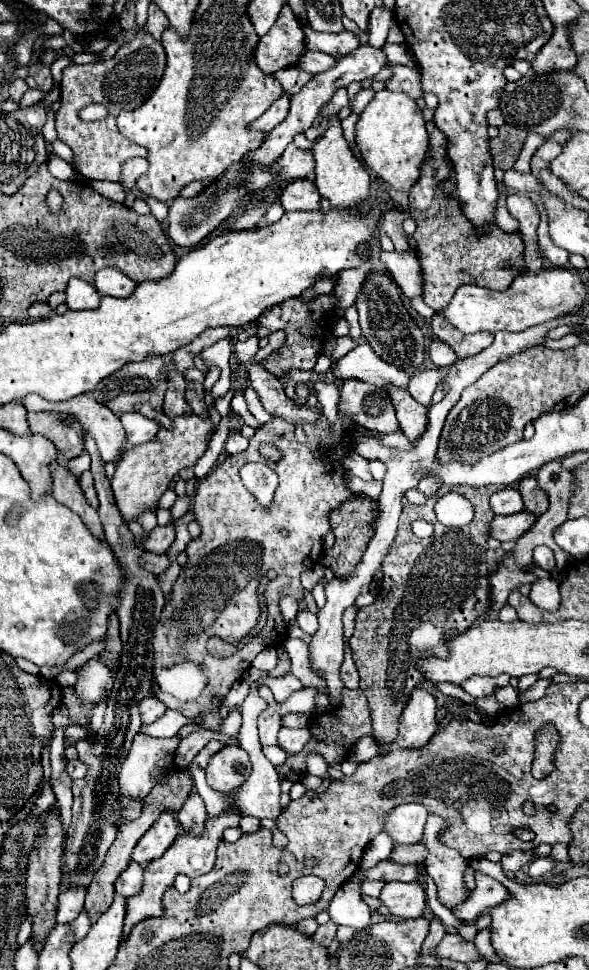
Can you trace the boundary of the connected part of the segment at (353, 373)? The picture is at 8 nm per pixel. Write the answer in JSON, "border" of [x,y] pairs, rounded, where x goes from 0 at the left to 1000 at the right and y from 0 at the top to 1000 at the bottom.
{"border":[[[608,355],[601,361],[594,361],[587,367],[581,367],[574,371],[574,377],[567,377],[564,381],[557,381],[553,386],[537,386],[530,381],[523,384],[509,384],[509,381],[496,381],[486,392],[482,392],[482,402],[489,410],[499,410],[499,396],[503,394],[567,394],[567,390],[608,390],[618,392],[625,396],[635,398],[672,398],[672,400],[693,400],[696,394],[696,386],[689,386],[686,381],[672,379],[669,375],[652,373],[645,367],[638,367],[638,363],[621,355]]]}

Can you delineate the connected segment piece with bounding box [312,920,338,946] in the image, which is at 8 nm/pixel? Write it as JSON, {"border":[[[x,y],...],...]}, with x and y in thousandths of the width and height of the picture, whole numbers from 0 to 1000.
{"border":[[[557,948],[553,953],[540,955],[540,959],[533,961],[533,965],[530,965],[530,967],[533,967],[540,973],[557,975],[557,973],[560,973],[560,969],[570,965],[570,959],[574,959],[574,953],[567,953],[564,948]]]}

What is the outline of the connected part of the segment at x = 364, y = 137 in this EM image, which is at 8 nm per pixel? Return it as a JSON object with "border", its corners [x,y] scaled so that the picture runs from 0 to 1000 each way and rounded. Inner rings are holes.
{"border":[[[638,95],[635,103],[621,109],[604,128],[604,153],[621,171],[628,171],[669,196],[696,198],[696,194],[710,186],[713,169],[720,167],[727,157],[723,126],[706,103],[699,103],[686,95]]]}

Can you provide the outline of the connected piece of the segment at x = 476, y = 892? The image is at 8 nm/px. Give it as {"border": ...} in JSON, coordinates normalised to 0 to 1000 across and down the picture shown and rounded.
{"border":[[[808,899],[808,915],[801,918],[798,926],[788,932],[778,932],[767,940],[784,951],[805,951],[818,940],[829,940],[829,936],[852,932],[859,924],[862,918],[849,909],[818,899]]]}

